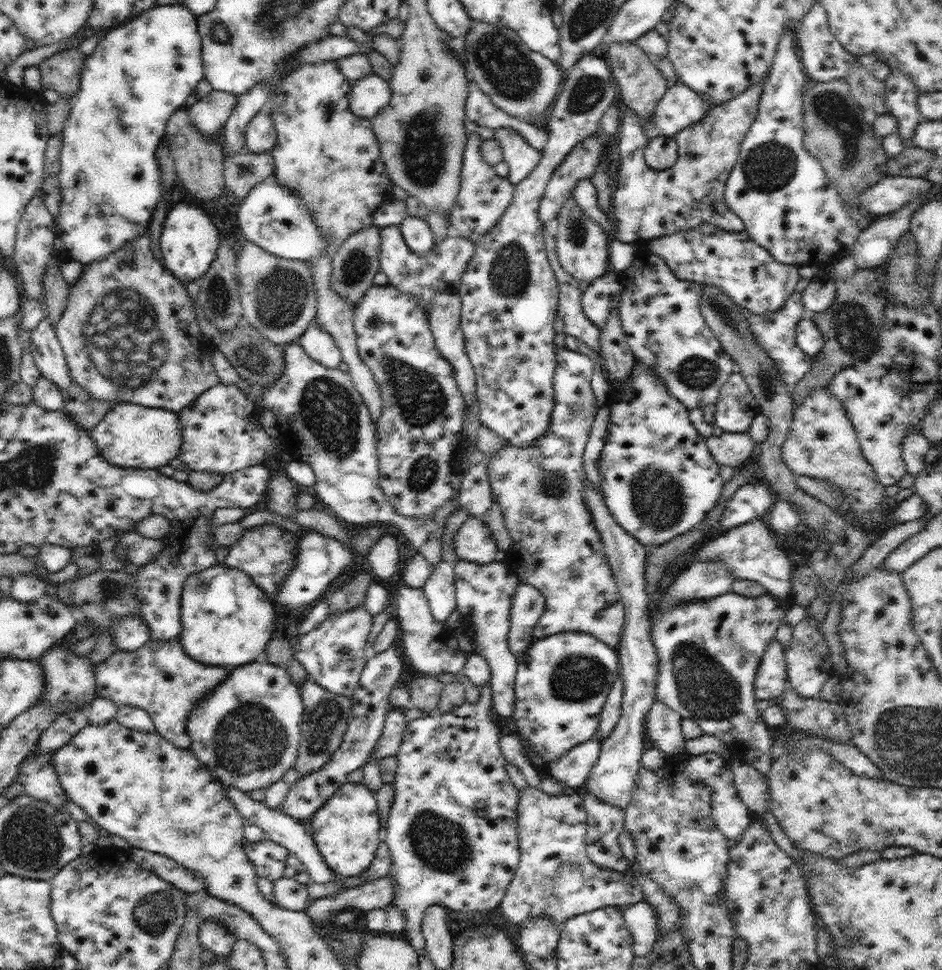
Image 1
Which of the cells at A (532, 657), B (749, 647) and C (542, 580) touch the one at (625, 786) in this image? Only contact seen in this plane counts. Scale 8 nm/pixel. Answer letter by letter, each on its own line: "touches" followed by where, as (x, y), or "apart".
A: touches (618, 660)
B: touches (658, 658)
C: touches (607, 559)

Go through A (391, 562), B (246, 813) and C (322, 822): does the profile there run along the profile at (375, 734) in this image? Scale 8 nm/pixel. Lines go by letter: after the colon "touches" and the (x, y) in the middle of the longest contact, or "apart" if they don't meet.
A: apart
B: touches (288, 815)
C: touches (328, 798)

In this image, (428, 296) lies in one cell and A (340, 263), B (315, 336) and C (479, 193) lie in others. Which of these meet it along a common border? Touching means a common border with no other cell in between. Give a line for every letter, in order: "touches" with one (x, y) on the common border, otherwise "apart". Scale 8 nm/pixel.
A: touches (380, 250)
B: apart
C: touches (463, 236)

